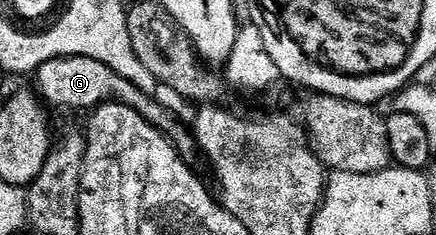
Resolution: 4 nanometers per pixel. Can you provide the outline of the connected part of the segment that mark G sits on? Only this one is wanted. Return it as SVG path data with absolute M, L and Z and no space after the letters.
M86 57L54 58L43 61L35 70L35 73L37 85L35 88L38 90L39 96L49 106L57 105L60 109L88 109L87 111L94 111L99 105L111 100L119 101L121 105L138 111L138 115L142 115L142 119L146 119L154 128L165 134L185 161L192 163L195 162L195 157L198 157L195 132L185 122L179 120L173 110L171 113L162 102L158 101L159 99L146 94L145 91L140 91L134 83L130 83L117 75L105 63Z

